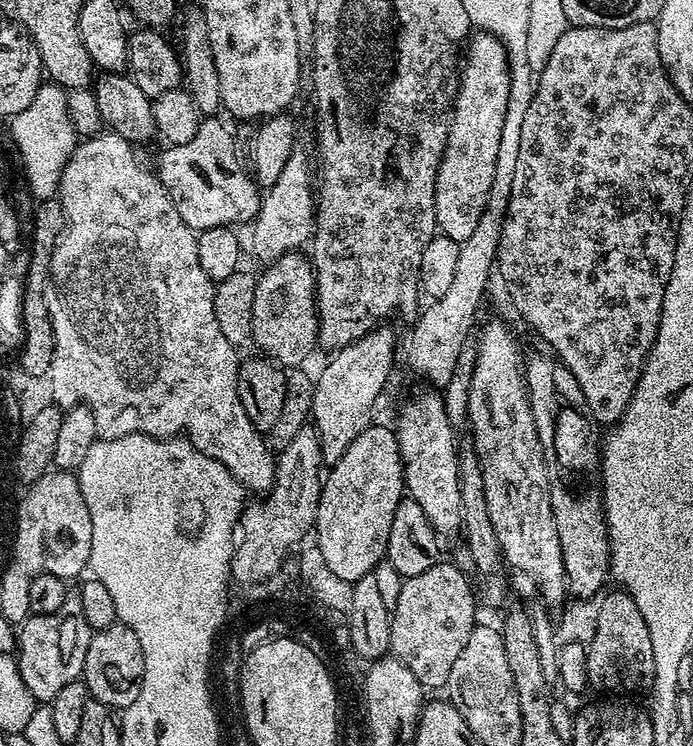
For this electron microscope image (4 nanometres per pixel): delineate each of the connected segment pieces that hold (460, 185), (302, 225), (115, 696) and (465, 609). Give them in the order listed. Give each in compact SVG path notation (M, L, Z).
M473 31L466 44L456 99L452 101L448 121L448 137L440 165L436 168L434 185L436 226L453 242L470 238L482 217L483 206L486 205L494 179L509 92L510 70L503 42L492 32Z
M298 146L291 152L274 186L265 191L252 227L254 250L266 262L295 251L309 241L314 230L314 192L310 190L310 164L303 147Z
M122 623L111 624L109 628L95 629L90 638L90 647L86 650L86 662L84 663L83 681L87 695L91 699L102 702L113 710L123 710L138 698L138 690L142 690L142 678L144 677L144 655L142 654L142 642L134 630L130 630Z
M437 562L430 566L430 570L422 570L422 574L414 574L405 579L402 591L398 593L398 602L390 610L392 625L390 626L390 652L397 660L418 678L425 690L432 688L447 689L450 669L458 654L466 647L470 634L478 626L476 620L476 604L478 608L478 596L474 591L474 584L468 581L468 576L456 564L444 564Z

